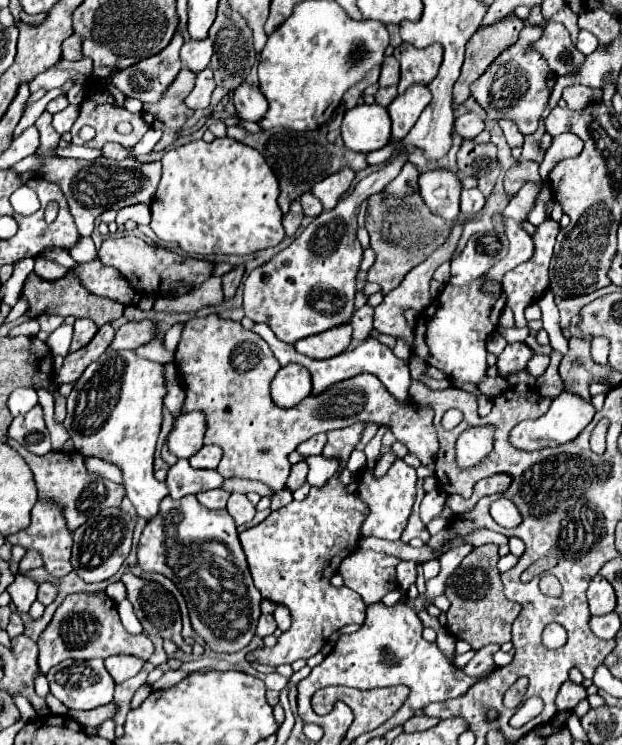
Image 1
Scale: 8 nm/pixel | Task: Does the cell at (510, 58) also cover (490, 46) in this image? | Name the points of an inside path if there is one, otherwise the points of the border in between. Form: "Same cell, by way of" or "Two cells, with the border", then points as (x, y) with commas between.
Two cells, with the border (470, 95), (470, 84), (479, 79), (485, 73), (486, 68), (506, 48), (511, 47), (511, 45), (517, 42), (524, 24)

